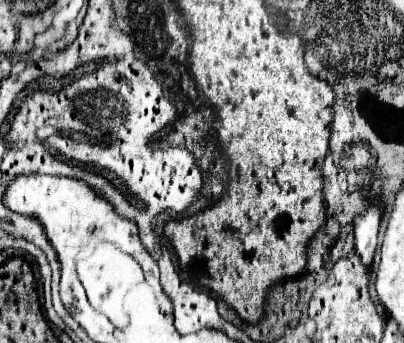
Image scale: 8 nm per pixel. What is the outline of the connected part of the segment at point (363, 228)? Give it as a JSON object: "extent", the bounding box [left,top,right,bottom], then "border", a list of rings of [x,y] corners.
{"extent":[354,204,380,268],"border":[[[372,204],[362,216],[354,220],[354,234],[356,234],[356,254],[362,258],[362,264],[370,268],[376,250],[376,236],[380,226],[380,208]]]}

